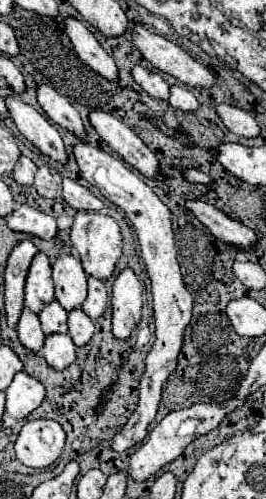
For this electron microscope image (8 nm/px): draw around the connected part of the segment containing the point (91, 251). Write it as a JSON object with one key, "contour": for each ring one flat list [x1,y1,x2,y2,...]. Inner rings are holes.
{"contour":[[77,213,75,223,71,227,72,251,81,257,83,269,87,275,93,275,97,279,109,279,117,259,121,257,121,229,117,221,103,213]]}

